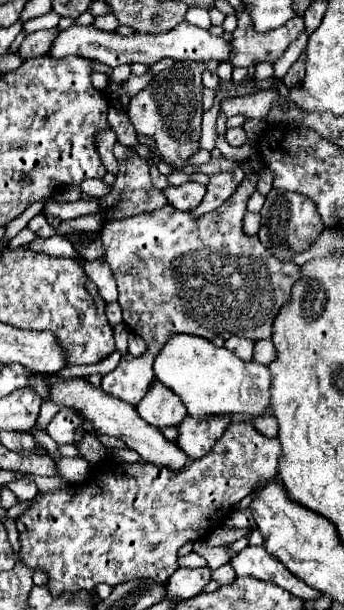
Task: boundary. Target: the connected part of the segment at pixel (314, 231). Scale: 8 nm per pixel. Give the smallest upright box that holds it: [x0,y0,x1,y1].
[258,189,324,261]

